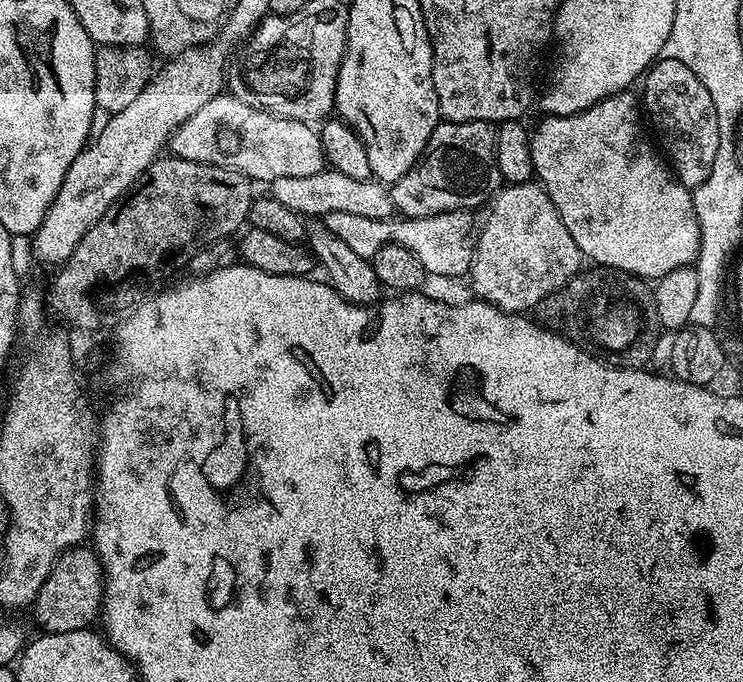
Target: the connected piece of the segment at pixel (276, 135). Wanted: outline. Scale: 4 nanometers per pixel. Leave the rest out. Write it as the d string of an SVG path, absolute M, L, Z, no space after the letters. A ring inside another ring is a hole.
M229 92L206 102L172 136L169 151L183 160L233 168L247 178L271 184L278 178L298 178L316 174L325 167L319 133L296 119L270 116L248 106Z

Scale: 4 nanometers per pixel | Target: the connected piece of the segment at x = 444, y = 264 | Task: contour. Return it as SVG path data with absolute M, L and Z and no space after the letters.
M471 211L462 212L443 212L433 216L423 216L422 218L396 218L391 220L379 220L378 218L362 218L362 214L345 214L342 212L331 212L322 219L324 225L354 254L359 256L371 257L382 250L382 246L393 243L398 246L406 246L410 254L422 262L425 273L432 276L460 276L469 271L472 266L472 257L474 255L474 228L472 232Z

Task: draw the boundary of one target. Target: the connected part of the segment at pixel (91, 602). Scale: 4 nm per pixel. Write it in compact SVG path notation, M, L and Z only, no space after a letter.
M77 546L64 552L48 572L46 582L38 590L30 605L32 616L41 633L66 634L97 623L104 602L104 570L95 551L88 546Z

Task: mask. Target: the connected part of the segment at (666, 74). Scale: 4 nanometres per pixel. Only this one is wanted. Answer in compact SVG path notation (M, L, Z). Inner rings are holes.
M663 58L657 59L648 69L643 84L643 111L647 119L648 116L652 119L652 124L664 143L663 151L676 179L682 187L689 190L702 186L706 178L710 178L710 170L714 170L714 158L718 158L720 141L718 110L714 110L714 98L710 98L710 90L702 86L690 66L682 66L682 62Z

